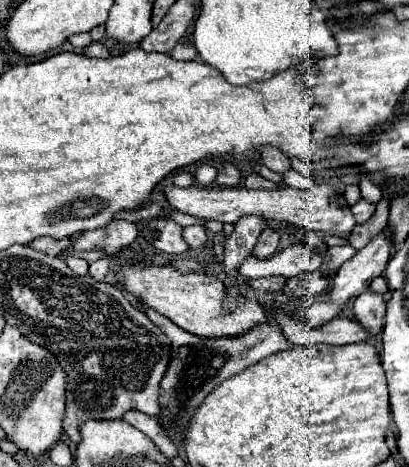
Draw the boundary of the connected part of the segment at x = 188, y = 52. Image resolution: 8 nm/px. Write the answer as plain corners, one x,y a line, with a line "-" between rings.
178,43
168,54
176,60
192,61
195,60
197,52
189,43

